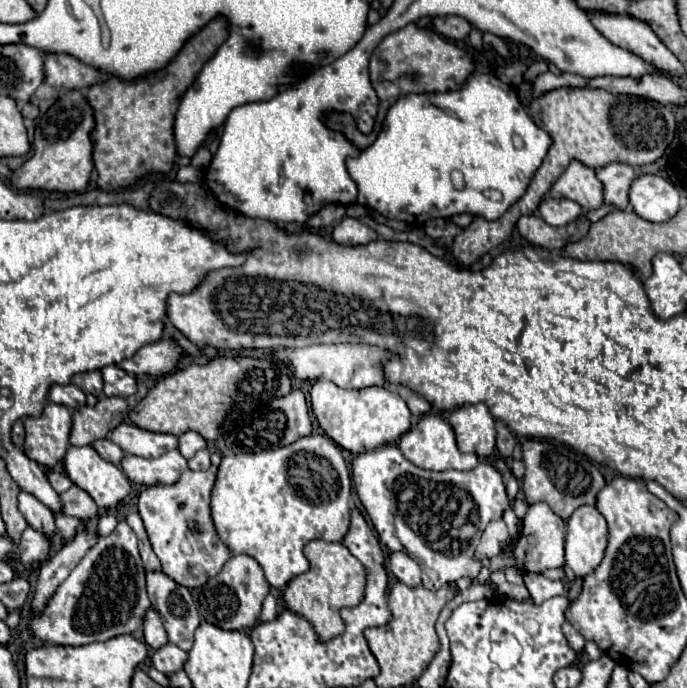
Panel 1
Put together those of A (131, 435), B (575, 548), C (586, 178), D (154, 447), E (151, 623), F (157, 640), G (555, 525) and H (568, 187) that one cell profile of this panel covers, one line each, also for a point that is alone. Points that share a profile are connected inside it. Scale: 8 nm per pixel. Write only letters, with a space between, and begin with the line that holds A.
A D
B
C H
E F
G

